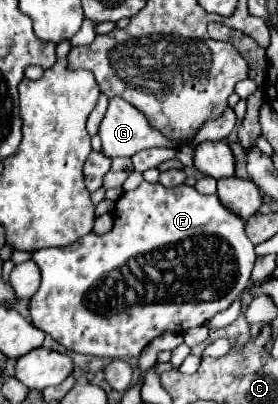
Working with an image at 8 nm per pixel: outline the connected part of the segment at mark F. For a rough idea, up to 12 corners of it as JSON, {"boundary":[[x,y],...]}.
{"boundary":[[141,184],[33,260],[31,324],[127,358],[249,286],[245,222]]}

